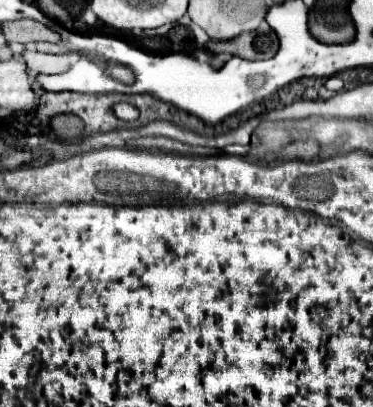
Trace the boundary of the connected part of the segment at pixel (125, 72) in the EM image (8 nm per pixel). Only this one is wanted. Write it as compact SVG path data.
M109 63L109 71L107 71L111 77L115 77L117 81L125 83L125 85L131 85L135 81L135 75L129 67L125 65L119 65L119 63Z

